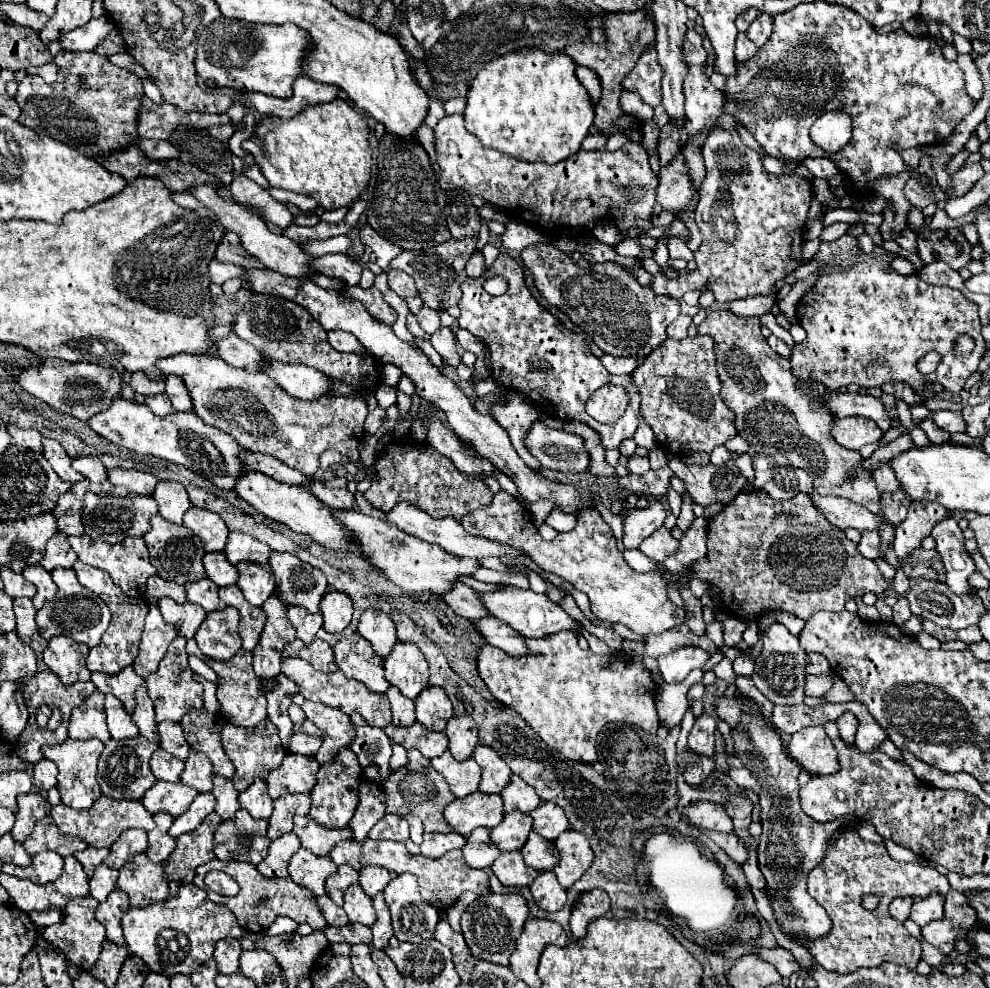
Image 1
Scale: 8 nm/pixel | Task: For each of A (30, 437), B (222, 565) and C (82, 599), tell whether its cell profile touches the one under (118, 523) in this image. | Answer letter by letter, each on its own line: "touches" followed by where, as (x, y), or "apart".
A: apart
B: apart
C: apart

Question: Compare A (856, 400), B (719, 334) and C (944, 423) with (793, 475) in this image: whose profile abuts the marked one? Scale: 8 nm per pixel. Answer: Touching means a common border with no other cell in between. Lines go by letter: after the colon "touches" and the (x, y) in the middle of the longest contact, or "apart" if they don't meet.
A: apart
B: touches (792, 465)
C: apart

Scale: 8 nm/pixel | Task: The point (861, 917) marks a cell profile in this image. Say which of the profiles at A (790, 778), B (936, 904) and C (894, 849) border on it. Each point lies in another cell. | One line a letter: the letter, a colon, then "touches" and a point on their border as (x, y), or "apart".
A: touches (820, 905)
B: touches (930, 892)
C: touches (896, 860)

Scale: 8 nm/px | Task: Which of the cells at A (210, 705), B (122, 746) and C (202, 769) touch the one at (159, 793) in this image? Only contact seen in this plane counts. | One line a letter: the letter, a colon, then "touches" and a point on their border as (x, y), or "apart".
A: apart
B: touches (148, 790)
C: touches (189, 786)

